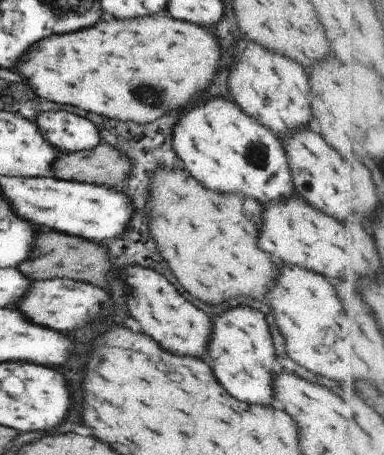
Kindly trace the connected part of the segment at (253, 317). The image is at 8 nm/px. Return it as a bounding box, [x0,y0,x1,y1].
[208,305,282,407]

